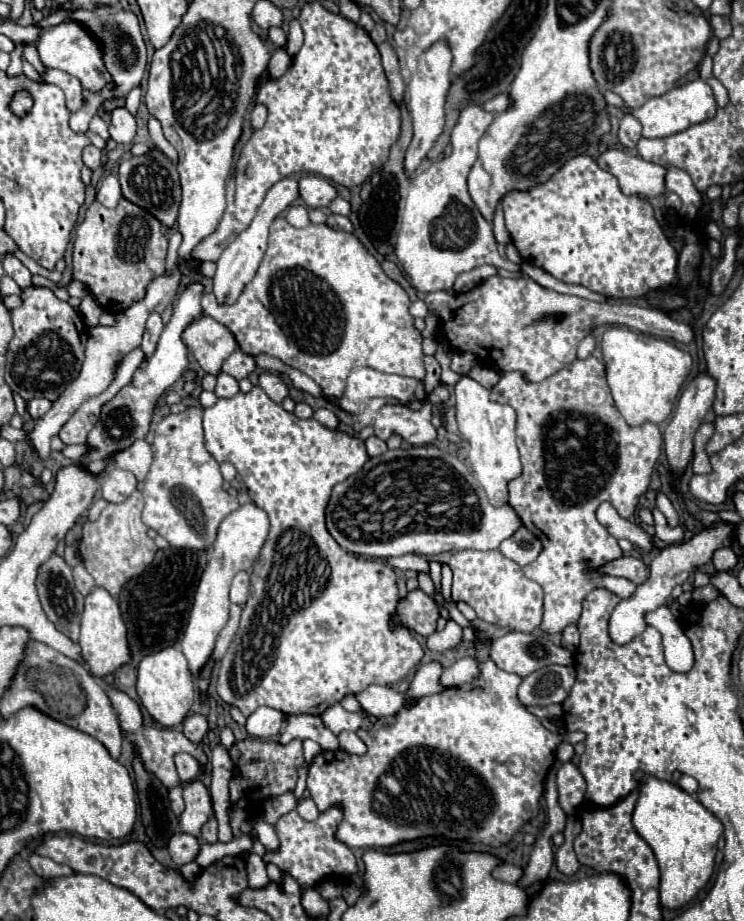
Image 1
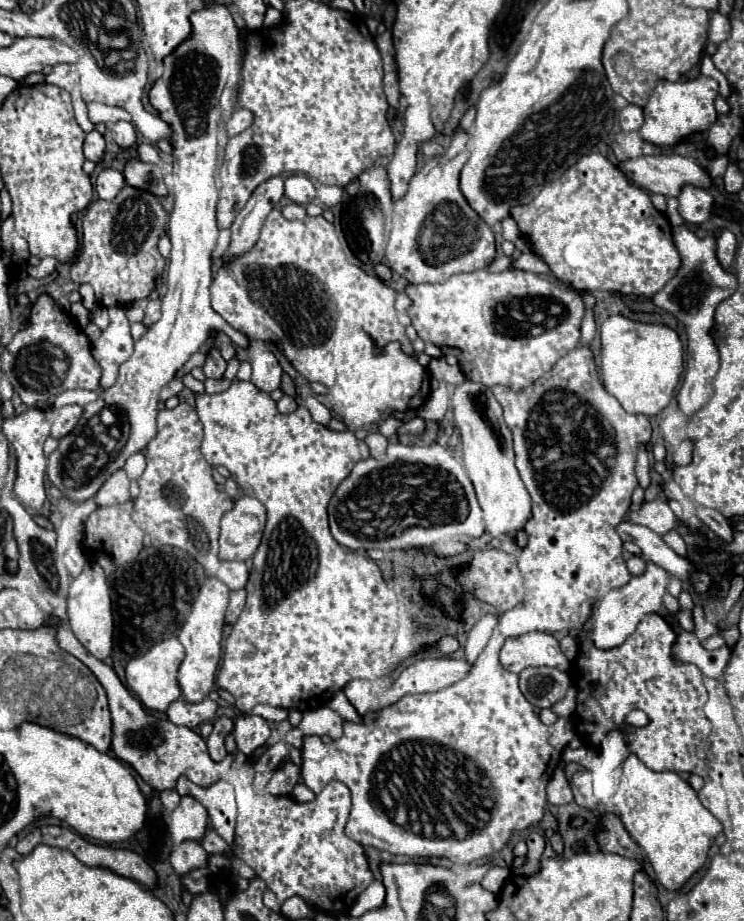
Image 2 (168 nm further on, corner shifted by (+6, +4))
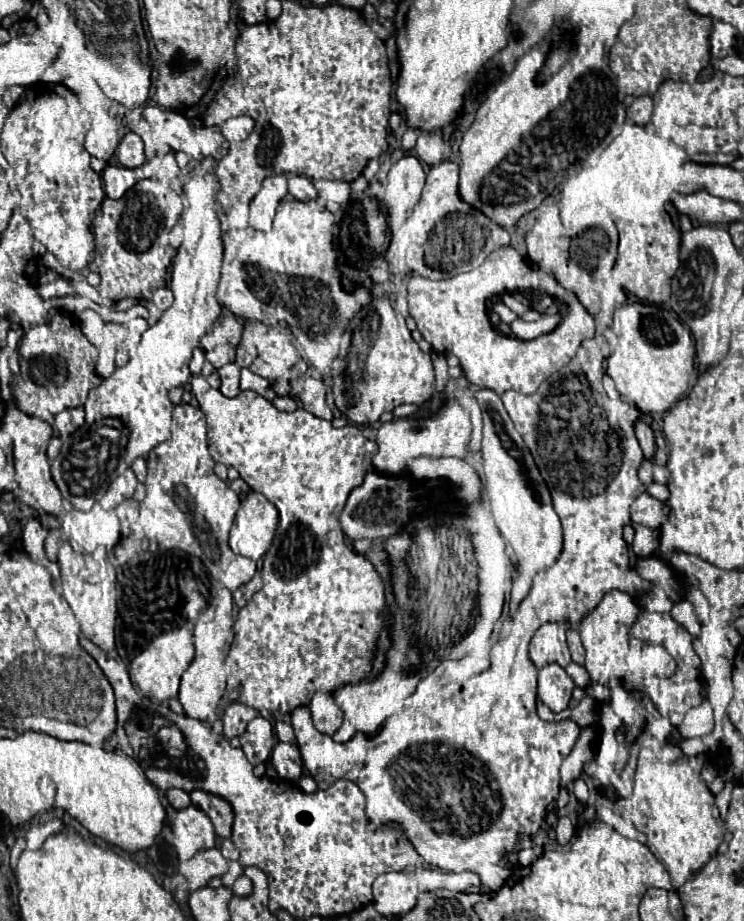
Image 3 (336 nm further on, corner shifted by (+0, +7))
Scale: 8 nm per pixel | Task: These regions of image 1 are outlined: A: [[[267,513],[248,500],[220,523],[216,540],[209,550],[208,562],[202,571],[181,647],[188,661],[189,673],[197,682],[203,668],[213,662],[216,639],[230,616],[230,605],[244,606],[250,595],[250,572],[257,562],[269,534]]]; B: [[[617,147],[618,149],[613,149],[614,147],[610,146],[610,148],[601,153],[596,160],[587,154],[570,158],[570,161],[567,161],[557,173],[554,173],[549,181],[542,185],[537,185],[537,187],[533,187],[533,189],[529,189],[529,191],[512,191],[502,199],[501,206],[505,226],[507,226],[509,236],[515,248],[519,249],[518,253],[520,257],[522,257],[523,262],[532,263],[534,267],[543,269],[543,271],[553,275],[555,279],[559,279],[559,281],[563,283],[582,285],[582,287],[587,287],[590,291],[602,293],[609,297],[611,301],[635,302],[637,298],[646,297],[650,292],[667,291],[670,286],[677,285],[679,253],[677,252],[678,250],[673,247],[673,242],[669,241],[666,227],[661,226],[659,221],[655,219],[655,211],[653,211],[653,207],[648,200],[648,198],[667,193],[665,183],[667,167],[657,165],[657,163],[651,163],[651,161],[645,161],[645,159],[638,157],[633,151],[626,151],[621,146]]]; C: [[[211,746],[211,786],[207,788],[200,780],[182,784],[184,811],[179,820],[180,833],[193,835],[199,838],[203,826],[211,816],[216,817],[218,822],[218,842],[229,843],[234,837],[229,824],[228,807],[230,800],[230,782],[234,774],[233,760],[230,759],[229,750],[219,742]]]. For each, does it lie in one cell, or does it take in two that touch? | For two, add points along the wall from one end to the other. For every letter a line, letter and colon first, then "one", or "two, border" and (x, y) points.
A: two, border (249, 572), (241, 570), (233, 577), (229, 588), (229, 600), (232, 603)
B: two, border (596, 159), (602, 168), (615, 177), (618, 186), (626, 194), (639, 194), (647, 198)
C: two, border (208, 788), (211, 802), (214, 815)

